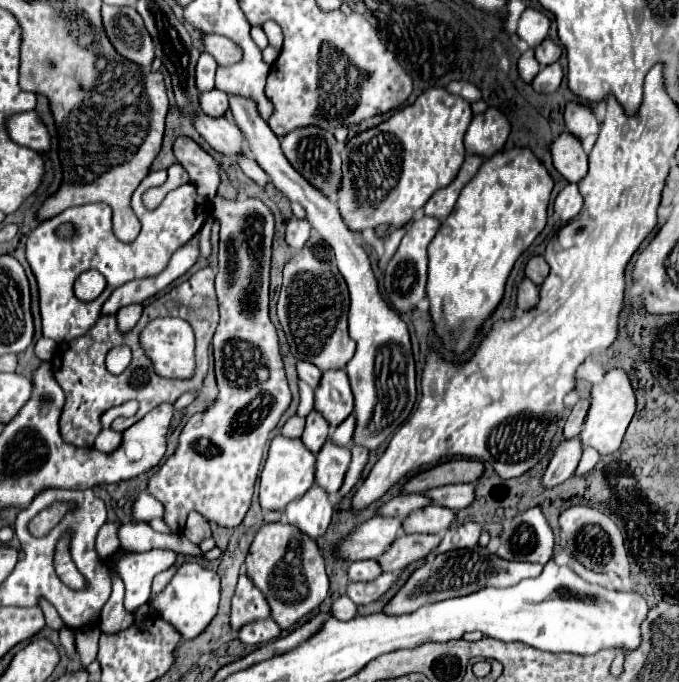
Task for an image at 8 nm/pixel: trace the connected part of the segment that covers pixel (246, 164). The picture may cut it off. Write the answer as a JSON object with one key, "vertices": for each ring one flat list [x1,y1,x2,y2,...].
{"vertices":[[244,155,244,159,238,159,238,163,240,163,242,171,244,171,256,185,266,187,266,183,268,183,268,175,264,175,264,169,262,169,250,155]]}

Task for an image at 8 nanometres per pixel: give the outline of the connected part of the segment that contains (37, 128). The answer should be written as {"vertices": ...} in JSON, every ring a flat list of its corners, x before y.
{"vertices":[[22,111,22,113,12,115,6,121,6,131,8,131,10,139,18,145,30,147,34,151,48,151,50,149,48,131,40,123,40,119,34,111]]}

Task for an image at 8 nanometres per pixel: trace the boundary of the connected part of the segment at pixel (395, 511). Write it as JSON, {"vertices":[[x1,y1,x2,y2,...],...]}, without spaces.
{"vertices":[[396,495,378,507,378,515,404,519,410,511,426,507,428,503,430,503,430,499,426,499,424,495]]}

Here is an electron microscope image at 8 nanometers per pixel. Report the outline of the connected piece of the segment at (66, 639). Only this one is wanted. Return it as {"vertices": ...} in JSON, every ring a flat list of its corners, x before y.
{"vertices":[[66,625,60,629,60,643,62,643,62,647,66,649,66,653,68,653,70,657,74,657,76,647,74,647,74,643,72,643,72,629,66,627]]}

